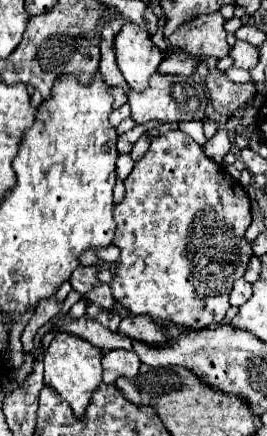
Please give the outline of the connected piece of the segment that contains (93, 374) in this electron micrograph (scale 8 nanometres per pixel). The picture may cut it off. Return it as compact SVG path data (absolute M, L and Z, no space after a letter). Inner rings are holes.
M58 332L50 348L44 352L44 382L70 404L78 418L82 418L94 390L102 382L102 350L80 336Z

